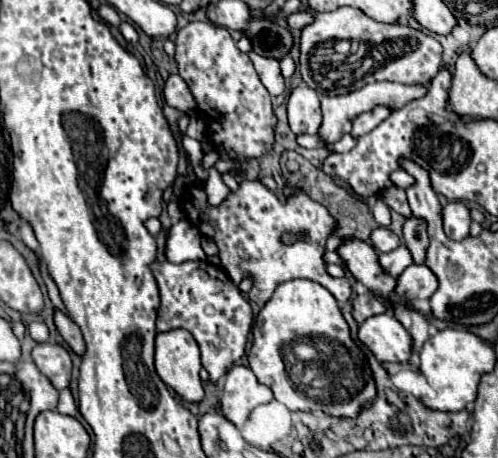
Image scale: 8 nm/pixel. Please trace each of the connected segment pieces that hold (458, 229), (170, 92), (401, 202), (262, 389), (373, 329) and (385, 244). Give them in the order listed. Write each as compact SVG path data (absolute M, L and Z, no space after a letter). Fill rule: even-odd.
M451 201L441 209L441 217L443 217L443 231L447 237L461 241L469 235L469 209L459 203L459 201Z
M169 75L169 79L165 81L165 101L183 111L183 113L193 113L195 111L195 99L187 87L187 83L179 77L179 75Z
M391 185L391 187L379 191L379 199L381 199L385 205L389 205L393 211L397 211L397 213L401 213L401 215L405 215L405 217L411 215L411 209L409 209L409 203L407 203L407 193L405 193L405 189Z
M235 365L225 375L223 389L219 393L219 411L237 429L245 425L255 407L269 401L273 401L271 389L261 385L249 367Z
M389 313L365 319L359 325L357 337L381 363L407 363L411 357L411 337L403 329L403 325Z
M387 227L373 229L371 243L373 243L373 247L375 247L377 253L389 253L389 251L393 251L393 249L397 249L401 245L399 237L393 231L389 231Z

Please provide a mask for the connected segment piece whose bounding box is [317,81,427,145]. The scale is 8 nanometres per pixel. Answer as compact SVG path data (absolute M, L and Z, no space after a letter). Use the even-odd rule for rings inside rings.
M373 81L369 85L365 85L363 89L357 89L353 93L347 95L339 95L339 97L321 97L321 109L323 109L323 123L319 127L319 137L325 145L333 145L335 141L339 141L345 133L349 133L353 129L353 119L363 113L373 109L375 105L389 105L395 109L401 109L403 105L407 105L413 99L419 99L427 93L425 85L401 85L401 83L389 83L389 81Z

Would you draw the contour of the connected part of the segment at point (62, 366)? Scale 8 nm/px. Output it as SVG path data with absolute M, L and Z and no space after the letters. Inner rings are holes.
M57 343L35 345L33 361L39 367L39 371L53 381L57 389L65 389L69 385L69 379L61 379L61 377L69 377L71 373L71 357L63 345L57 345ZM53 377L59 377L59 379L53 379Z

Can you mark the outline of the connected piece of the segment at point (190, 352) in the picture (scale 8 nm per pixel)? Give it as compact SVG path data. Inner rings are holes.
M169 329L157 335L155 339L155 367L159 377L183 399L189 403L197 403L203 399L203 387L199 379L199 369L201 369L201 351L195 341L195 337L187 329Z

